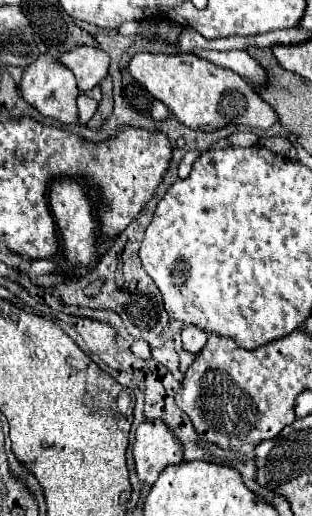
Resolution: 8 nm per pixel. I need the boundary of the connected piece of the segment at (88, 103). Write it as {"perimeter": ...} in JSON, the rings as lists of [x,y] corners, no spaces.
{"perimeter":[[[81,92],[77,96],[77,110],[79,110],[79,122],[87,124],[91,120],[91,116],[95,114],[95,110],[97,110],[97,102],[91,96]]]}

